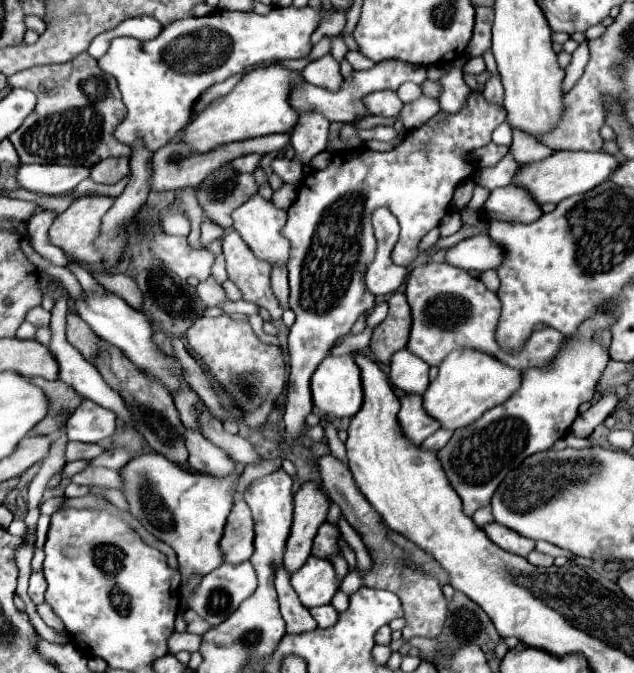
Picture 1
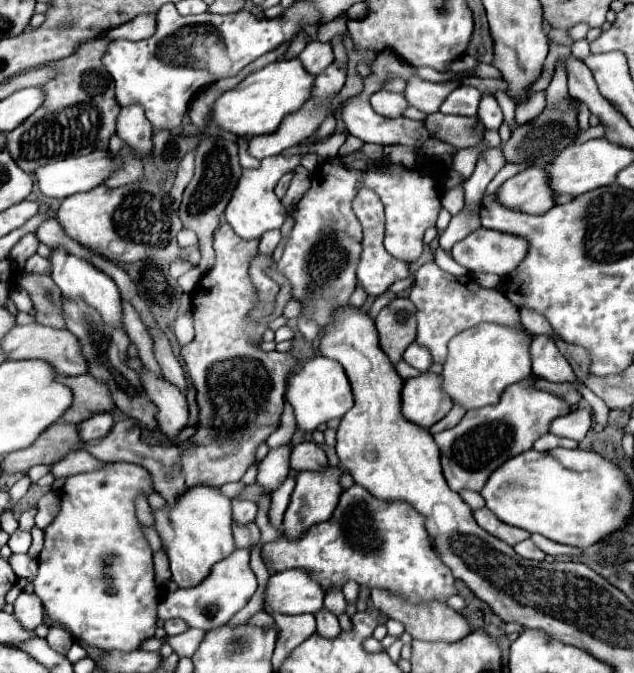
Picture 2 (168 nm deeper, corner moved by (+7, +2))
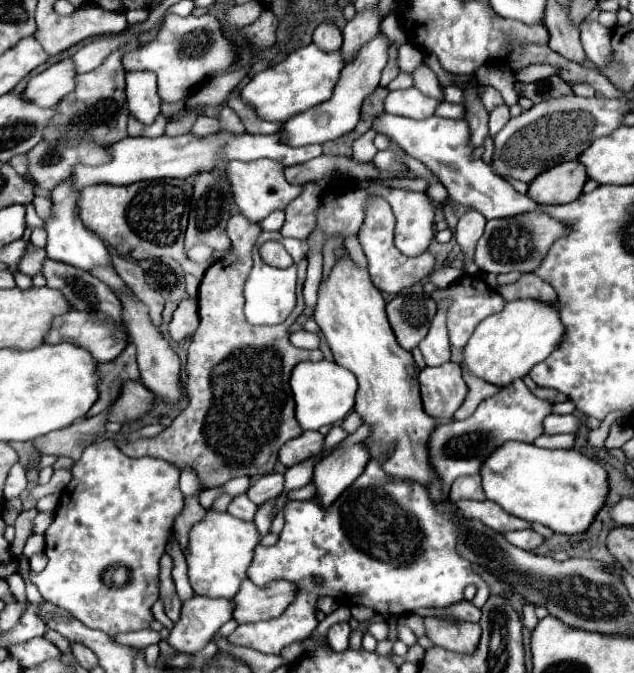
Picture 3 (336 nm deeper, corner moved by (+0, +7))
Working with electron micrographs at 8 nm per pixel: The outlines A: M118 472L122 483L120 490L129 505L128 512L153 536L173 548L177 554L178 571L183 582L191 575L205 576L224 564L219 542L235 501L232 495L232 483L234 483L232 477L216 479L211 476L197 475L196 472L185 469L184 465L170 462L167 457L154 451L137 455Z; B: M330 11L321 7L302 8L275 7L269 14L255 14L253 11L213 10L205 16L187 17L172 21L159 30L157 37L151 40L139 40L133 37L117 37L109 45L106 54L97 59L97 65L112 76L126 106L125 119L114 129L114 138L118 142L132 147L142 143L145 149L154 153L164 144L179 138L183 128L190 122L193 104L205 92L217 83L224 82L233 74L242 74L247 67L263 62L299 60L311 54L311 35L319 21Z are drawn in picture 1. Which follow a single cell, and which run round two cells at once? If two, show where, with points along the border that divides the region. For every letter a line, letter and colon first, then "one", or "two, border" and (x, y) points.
A: one
B: one

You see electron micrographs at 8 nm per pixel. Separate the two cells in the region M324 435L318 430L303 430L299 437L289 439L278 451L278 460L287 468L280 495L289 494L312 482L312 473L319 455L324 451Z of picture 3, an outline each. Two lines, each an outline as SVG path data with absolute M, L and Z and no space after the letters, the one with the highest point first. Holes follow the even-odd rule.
M303 430L299 437L289 439L278 451L278 460L286 468L321 455L324 451L324 435L318 430Z
M319 456L311 457L301 464L287 468L284 473L284 484L282 490L280 490L280 495L289 494L290 491L303 488L312 482L312 473L318 460Z

